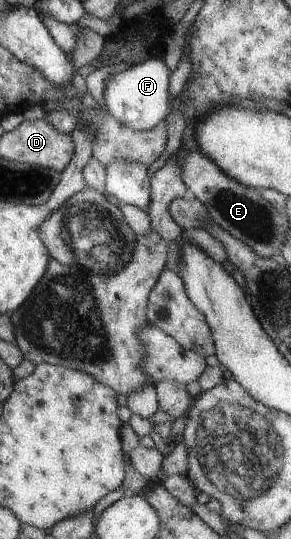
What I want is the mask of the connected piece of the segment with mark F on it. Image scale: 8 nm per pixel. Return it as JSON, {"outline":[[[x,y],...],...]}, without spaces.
{"outline":[[[150,55],[147,60],[130,66],[119,73],[110,74],[111,80],[104,82],[103,102],[107,112],[133,130],[145,131],[155,128],[163,118],[169,115],[169,76],[164,59],[158,55]]]}

